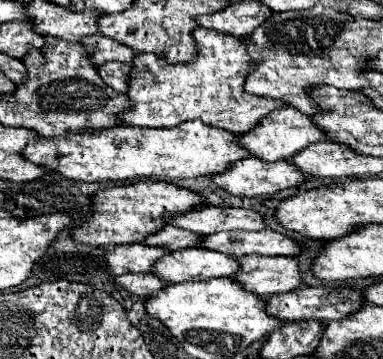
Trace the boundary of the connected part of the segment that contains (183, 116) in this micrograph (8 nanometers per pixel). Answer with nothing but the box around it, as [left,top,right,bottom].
[123,28,287,134]

